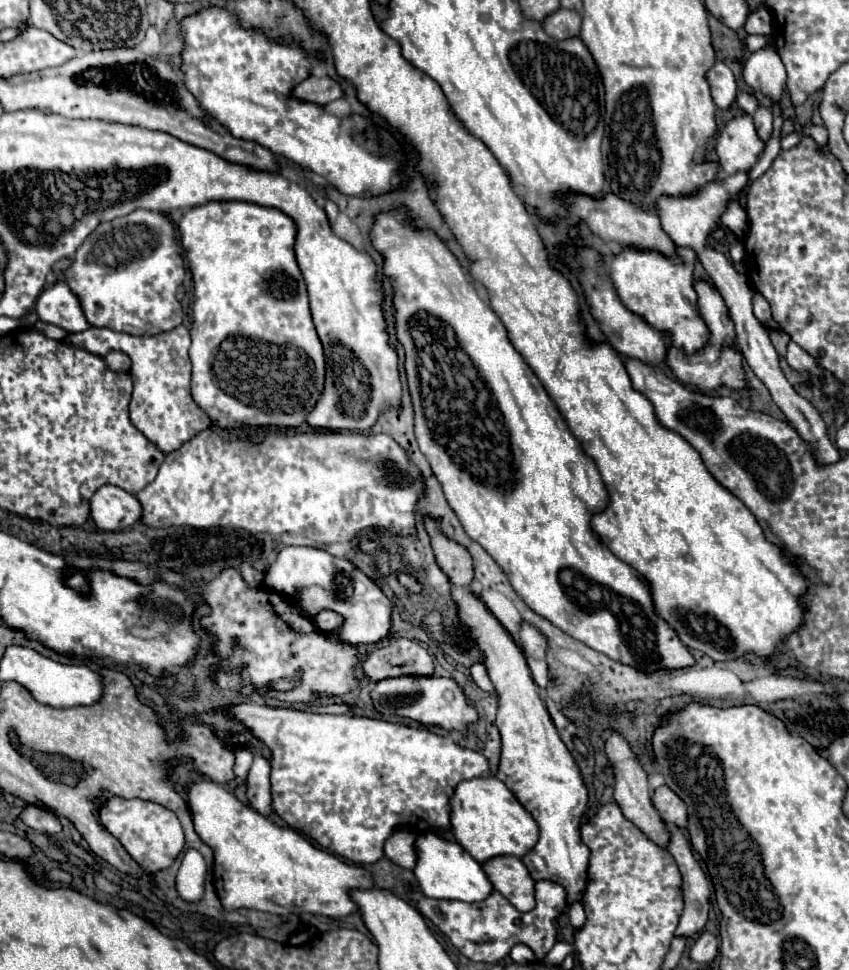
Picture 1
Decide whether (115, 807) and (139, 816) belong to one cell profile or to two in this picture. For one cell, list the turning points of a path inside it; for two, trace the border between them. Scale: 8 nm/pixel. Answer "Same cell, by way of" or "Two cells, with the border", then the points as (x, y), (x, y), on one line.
Same cell, by way of (136, 809)

